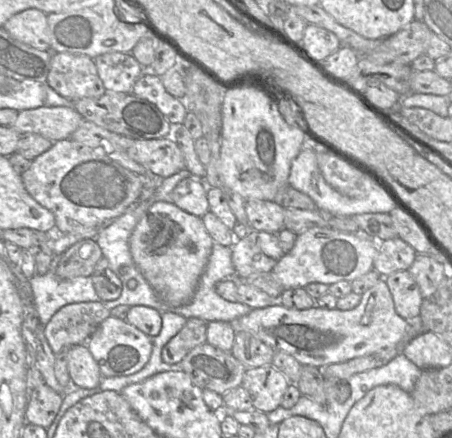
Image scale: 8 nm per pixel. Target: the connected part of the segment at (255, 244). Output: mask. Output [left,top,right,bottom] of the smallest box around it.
[231,230,284,279]

